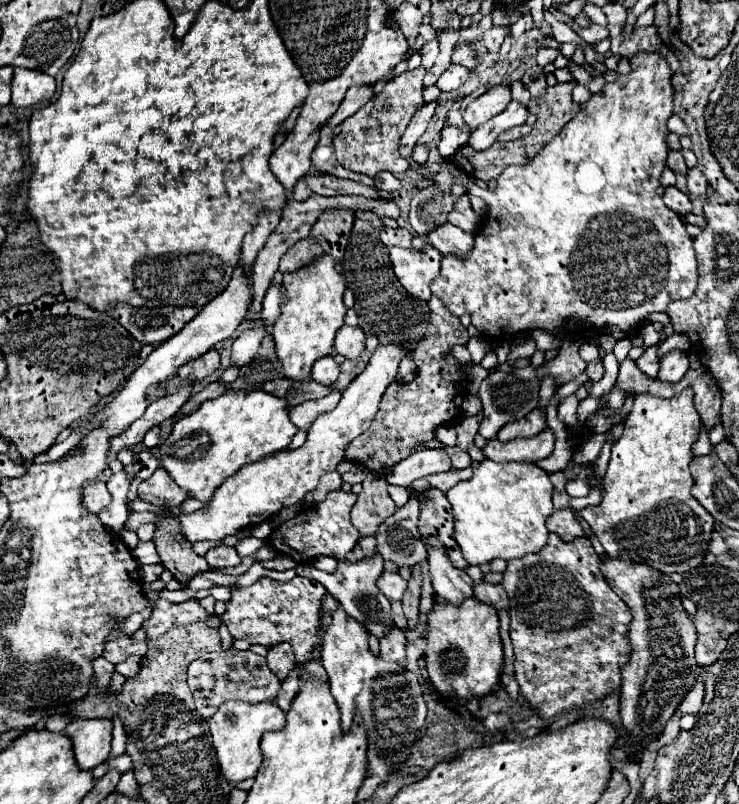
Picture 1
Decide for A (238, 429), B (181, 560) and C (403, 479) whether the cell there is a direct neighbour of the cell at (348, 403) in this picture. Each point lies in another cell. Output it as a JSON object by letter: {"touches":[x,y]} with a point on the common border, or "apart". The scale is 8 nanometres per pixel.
{"A":{"touches":[242,468]},"B":{"touches":[186,540]},"C":"apart"}

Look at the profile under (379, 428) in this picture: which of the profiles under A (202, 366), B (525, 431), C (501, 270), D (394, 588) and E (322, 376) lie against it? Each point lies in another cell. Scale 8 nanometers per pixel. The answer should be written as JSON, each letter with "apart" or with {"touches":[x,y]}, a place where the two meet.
{"A":"apart","B":"apart","C":{"touches":[445,305]},"D":"apart","E":"apart"}

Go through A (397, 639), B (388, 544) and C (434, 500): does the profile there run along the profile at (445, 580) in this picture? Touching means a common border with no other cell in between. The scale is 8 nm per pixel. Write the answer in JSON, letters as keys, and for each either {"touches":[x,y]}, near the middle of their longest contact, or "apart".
{"A":"apart","B":{"touches":[425,549]},"C":{"touches":[447,551]}}

